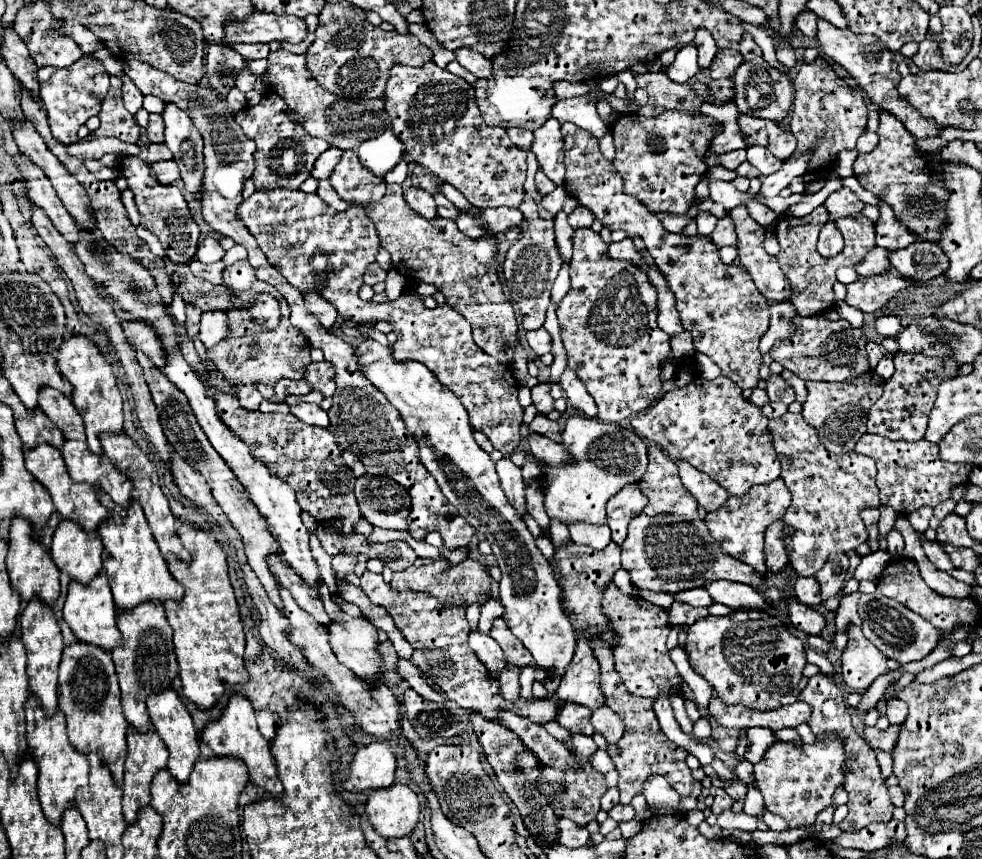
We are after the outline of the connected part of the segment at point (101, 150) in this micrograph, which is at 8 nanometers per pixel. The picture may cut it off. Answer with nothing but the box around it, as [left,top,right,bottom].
[68,137,140,161]

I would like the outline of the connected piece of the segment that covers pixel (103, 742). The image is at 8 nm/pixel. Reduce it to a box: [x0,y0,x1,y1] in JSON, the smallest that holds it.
[58,643,128,785]

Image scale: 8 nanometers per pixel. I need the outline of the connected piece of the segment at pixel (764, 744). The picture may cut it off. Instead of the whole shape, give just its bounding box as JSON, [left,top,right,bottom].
[744,727,776,763]

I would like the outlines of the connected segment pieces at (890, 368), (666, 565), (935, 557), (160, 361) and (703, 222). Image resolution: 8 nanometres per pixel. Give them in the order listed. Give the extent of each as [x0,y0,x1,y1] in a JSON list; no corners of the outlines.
[[874,355,894,381],[622,445,764,595],[920,535,954,573],[122,321,166,369],[696,213,716,237]]

